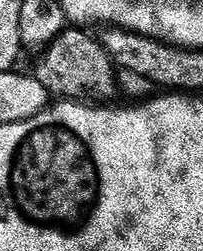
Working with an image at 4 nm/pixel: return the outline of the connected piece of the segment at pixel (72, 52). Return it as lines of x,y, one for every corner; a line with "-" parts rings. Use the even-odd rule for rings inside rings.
66,29
59,38
52,43
51,47
43,52
44,60
40,63
38,78
44,83
45,88
53,96
64,101
91,101
100,105
105,101
112,101
118,95
118,71
114,66
112,58
104,48
103,42
99,38
91,39
89,32
84,29

